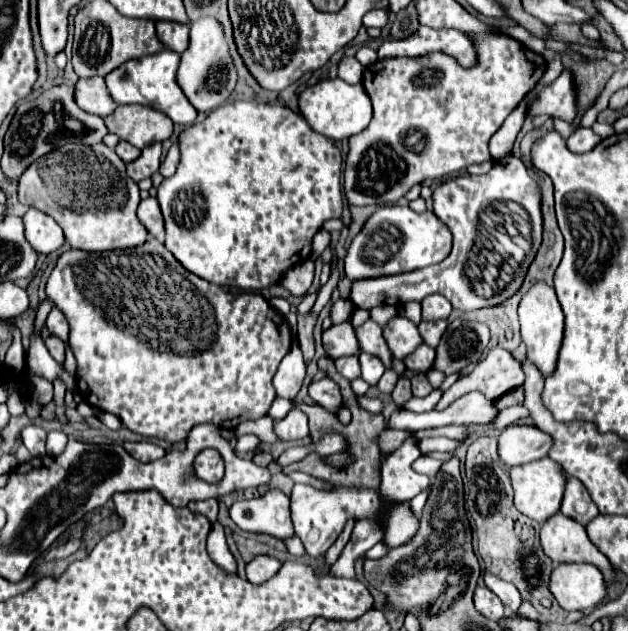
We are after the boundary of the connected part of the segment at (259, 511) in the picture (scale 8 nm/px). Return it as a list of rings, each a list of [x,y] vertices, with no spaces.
[[[277,488],[267,490],[263,496],[235,502],[229,508],[233,522],[245,532],[269,534],[279,540],[289,540],[295,536],[289,496]]]

